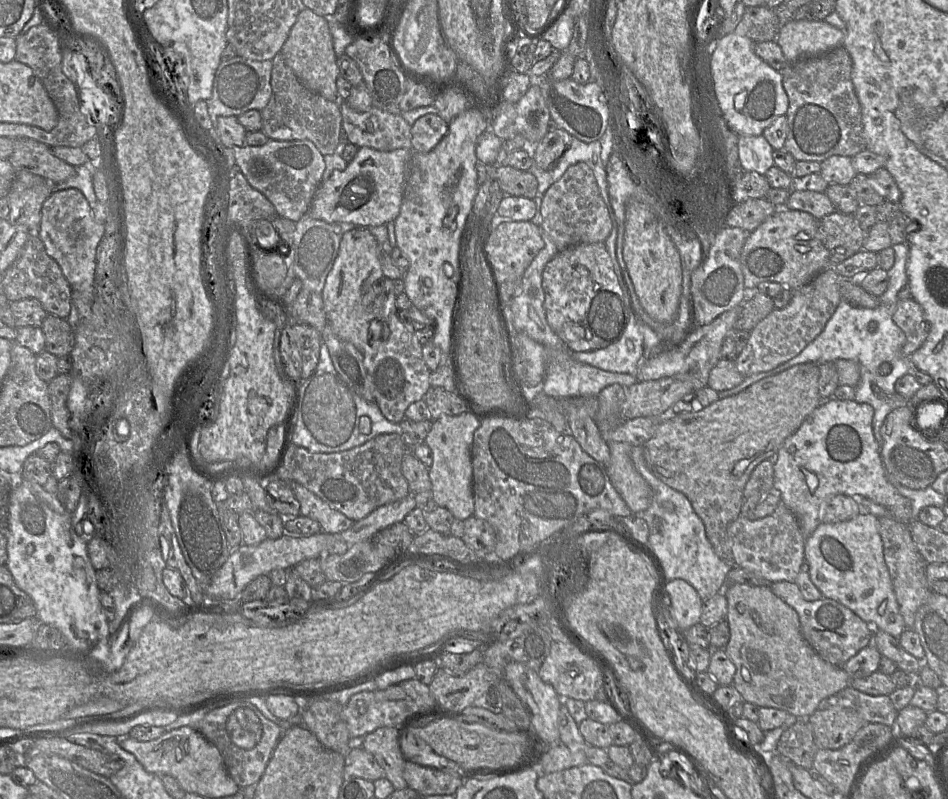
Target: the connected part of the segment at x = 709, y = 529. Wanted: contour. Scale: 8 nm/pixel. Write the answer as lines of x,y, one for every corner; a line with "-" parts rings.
798,364
762,379
736,395
720,398
701,410
668,413
661,417
654,436
642,445
650,471
689,499
704,523
706,535
716,555
731,567
736,565
728,537
728,526
741,514
744,488
756,466
775,455
785,440
824,401
819,394
819,376
819,364

